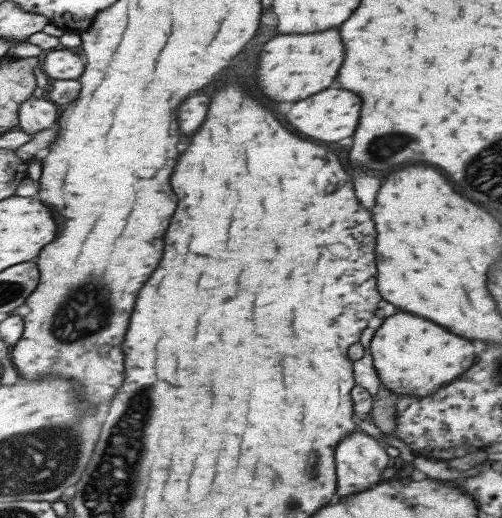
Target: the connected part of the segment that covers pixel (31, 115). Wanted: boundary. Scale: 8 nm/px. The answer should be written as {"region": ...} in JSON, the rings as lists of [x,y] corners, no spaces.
{"region":[[[40,96],[40,98],[26,98],[18,106],[18,128],[30,136],[38,134],[40,130],[50,128],[50,124],[56,122],[56,106]]]}

